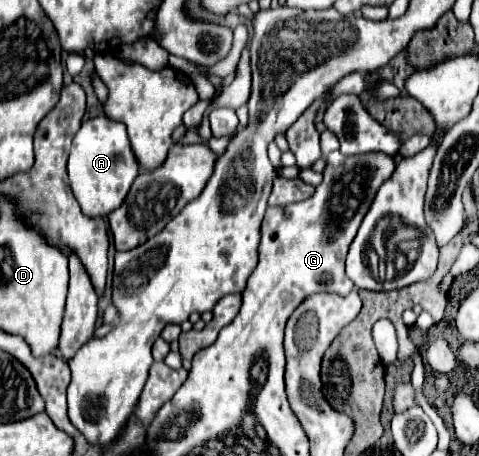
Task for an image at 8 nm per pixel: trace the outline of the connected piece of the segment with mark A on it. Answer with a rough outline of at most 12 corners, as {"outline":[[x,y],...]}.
{"outline":[[84,121],[68,175],[86,217],[106,217],[138,177],[124,125]]}

